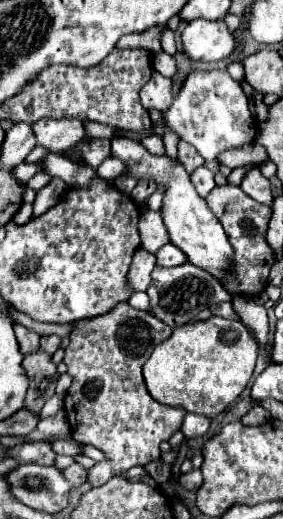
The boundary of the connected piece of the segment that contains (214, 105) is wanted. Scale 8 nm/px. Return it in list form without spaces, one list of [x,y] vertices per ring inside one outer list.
[[[226,70],[192,72],[180,88],[172,108],[164,112],[164,126],[190,142],[206,162],[216,160],[222,150],[240,148],[256,138],[256,120],[248,110],[248,98]]]

